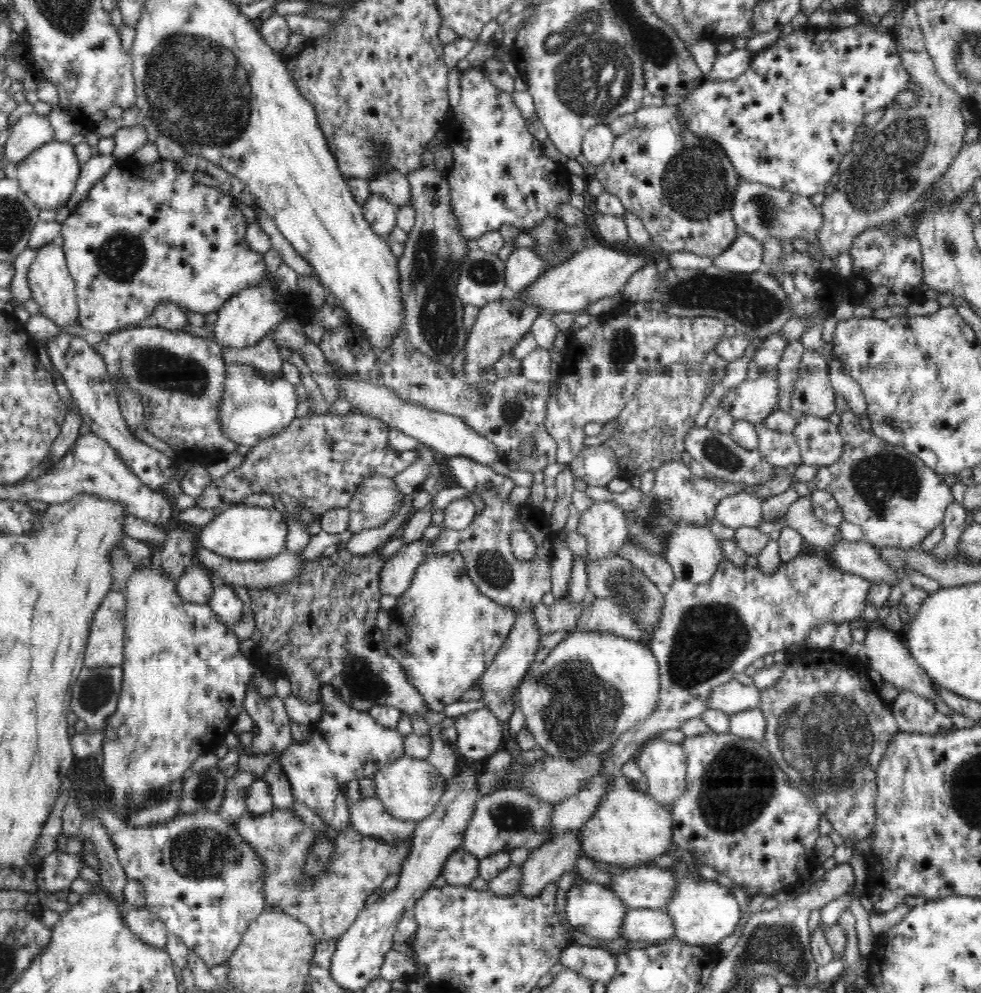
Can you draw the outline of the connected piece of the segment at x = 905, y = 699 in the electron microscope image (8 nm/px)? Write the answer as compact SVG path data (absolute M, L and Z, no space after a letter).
M900 690L889 707L904 733L936 735L955 728L950 716L940 713L932 702L909 690Z

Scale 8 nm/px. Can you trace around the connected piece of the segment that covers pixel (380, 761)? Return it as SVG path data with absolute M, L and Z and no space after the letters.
M324 686L321 690L320 699L324 705L324 712L319 721L311 722L310 729L312 740L310 742L294 742L283 750L278 761L283 768L284 774L292 785L292 794L298 802L304 802L312 811L336 830L343 830L350 827L350 809L348 804L351 800L346 795L344 785L350 780L360 778L371 778L384 766L398 760L405 755L405 738L402 737L396 728L380 726L376 719L367 711L356 710L348 703L342 701L342 697L336 693L332 686Z

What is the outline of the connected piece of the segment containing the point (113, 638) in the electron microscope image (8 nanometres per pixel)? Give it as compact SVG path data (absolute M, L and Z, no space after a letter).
M111 591L96 610L84 654L85 670L94 667L121 666L124 662L126 602L124 593Z

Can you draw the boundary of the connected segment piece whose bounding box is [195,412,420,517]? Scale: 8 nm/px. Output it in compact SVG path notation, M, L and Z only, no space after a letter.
M360 412L343 415L313 414L296 417L291 420L284 430L266 437L250 447L248 454L244 455L244 463L238 466L231 474L220 479L213 479L212 483L196 498L196 505L202 509L226 509L231 505L240 504L251 494L269 494L278 498L281 494L294 497L302 507L308 509L314 517L321 517L328 510L347 508L355 492L360 490L360 484L376 474L383 474L395 478L396 474L408 469L416 460L420 451L408 450L404 453L394 451L389 445L389 430L386 424L370 415Z

